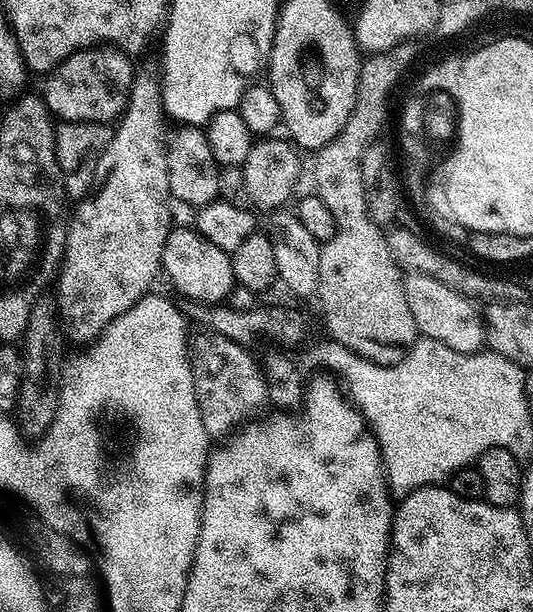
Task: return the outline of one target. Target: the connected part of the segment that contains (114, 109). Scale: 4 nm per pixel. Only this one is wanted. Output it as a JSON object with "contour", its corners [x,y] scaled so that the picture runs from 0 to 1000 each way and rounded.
{"contour":[[[218,77],[148,80],[86,121],[77,157],[98,193],[111,198],[214,199],[229,191],[246,154],[248,95]]]}

